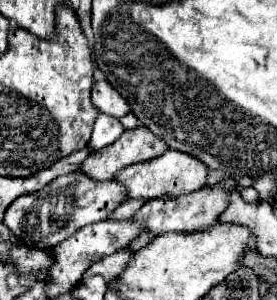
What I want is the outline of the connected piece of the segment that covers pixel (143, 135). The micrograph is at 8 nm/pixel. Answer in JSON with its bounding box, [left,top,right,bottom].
[81,125,169,181]

